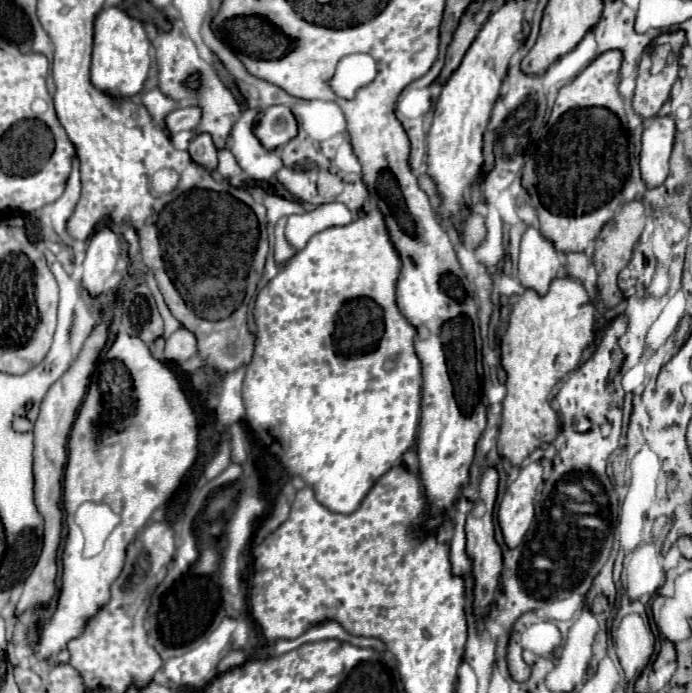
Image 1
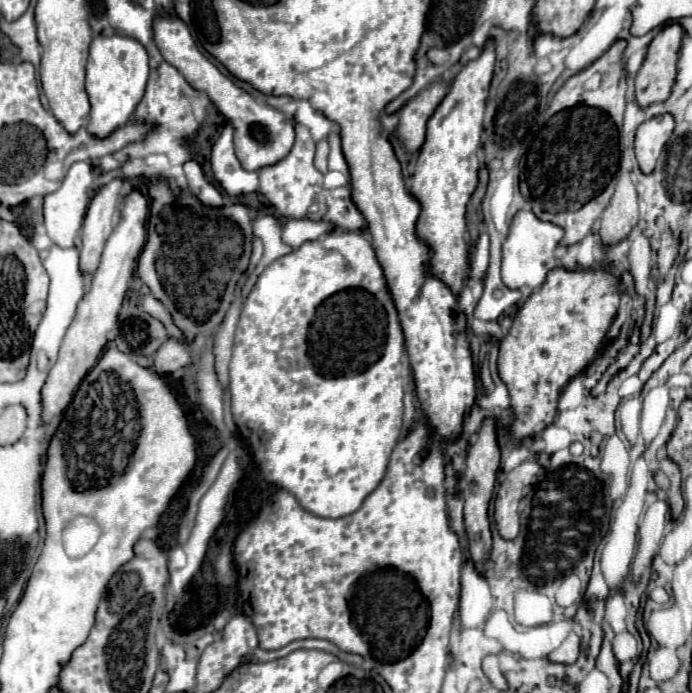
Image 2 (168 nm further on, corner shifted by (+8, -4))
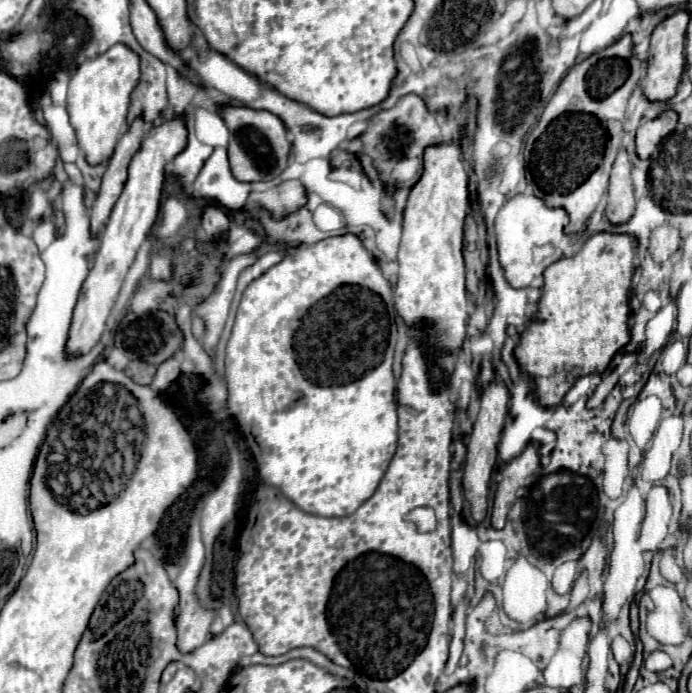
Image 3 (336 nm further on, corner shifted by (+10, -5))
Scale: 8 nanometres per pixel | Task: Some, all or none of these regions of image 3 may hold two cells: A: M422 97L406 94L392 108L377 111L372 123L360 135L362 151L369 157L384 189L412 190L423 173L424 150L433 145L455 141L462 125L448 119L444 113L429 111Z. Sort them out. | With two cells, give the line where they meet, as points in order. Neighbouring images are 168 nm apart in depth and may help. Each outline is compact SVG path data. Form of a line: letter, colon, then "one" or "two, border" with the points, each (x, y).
A: one

